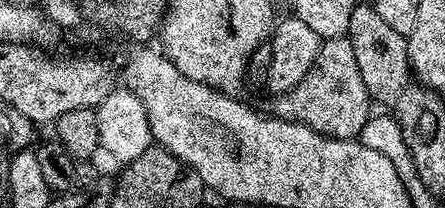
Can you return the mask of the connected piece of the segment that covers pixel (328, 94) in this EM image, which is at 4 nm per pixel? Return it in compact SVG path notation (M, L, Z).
M348 37L324 39L307 76L299 80L297 87L272 101L272 117L301 122L327 138L356 139L371 117L371 99L363 84L363 76L359 76L359 64L355 52L351 52Z

